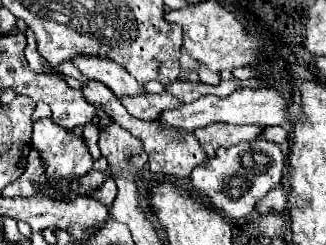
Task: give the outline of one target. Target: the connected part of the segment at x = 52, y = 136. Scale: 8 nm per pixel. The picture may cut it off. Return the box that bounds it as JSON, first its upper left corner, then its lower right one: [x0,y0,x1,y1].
[32,118,94,178]

